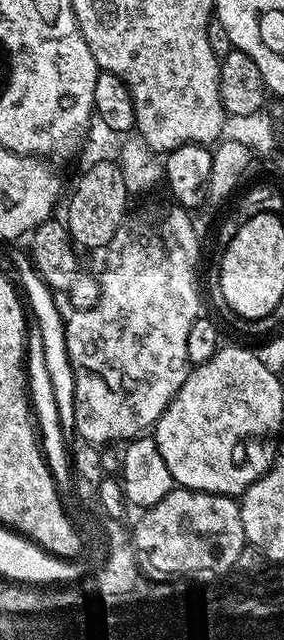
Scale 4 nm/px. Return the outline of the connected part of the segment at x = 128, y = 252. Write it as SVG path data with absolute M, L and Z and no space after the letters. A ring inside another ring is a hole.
M166 204L128 212L117 227L117 235L107 244L103 270L98 270L101 295L97 303L89 311L72 312L65 321L65 343L75 376L75 433L89 445L107 447L110 441L126 443L146 434L175 398L189 372L189 327L201 316L199 289L195 286L199 237L191 222L192 214L181 205Z

